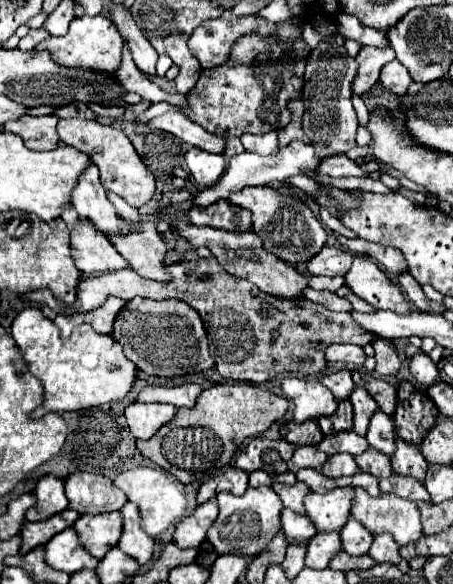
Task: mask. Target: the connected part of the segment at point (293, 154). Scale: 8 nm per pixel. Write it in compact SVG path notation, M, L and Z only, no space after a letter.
M293 141L291 145L287 145L285 149L277 151L277 153L271 153L267 157L259 157L255 153L241 153L241 155L235 155L229 165L227 165L227 171L225 175L211 187L203 187L193 199L191 199L191 205L193 207L209 207L213 205L215 201L219 199L227 199L229 193L235 193L235 191L241 191L243 187L247 185L267 185L267 183L273 183L273 181L283 181L291 175L299 175L299 173L305 173L309 169L317 169L319 167L319 161L315 161L315 151L313 151L313 145L307 145L303 141Z

